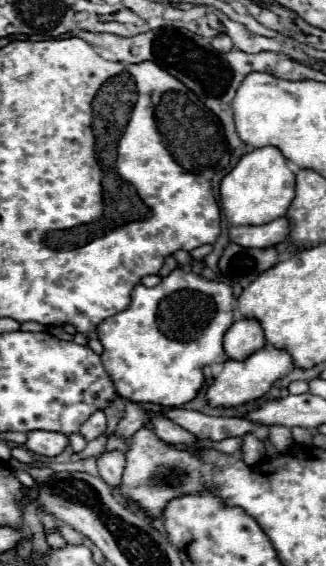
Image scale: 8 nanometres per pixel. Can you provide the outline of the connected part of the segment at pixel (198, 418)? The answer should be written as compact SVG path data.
M172 408L166 412L166 416L172 418L176 424L180 424L182 428L186 428L198 440L214 440L214 442L244 436L246 432L254 432L256 426L244 418L216 418L184 408Z

